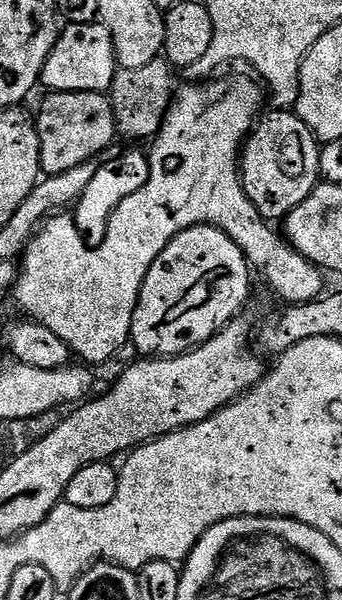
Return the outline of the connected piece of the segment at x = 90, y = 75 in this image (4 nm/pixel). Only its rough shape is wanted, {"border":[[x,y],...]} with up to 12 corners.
{"border":[[68,23],[40,74],[49,92],[111,92],[110,29]]}

